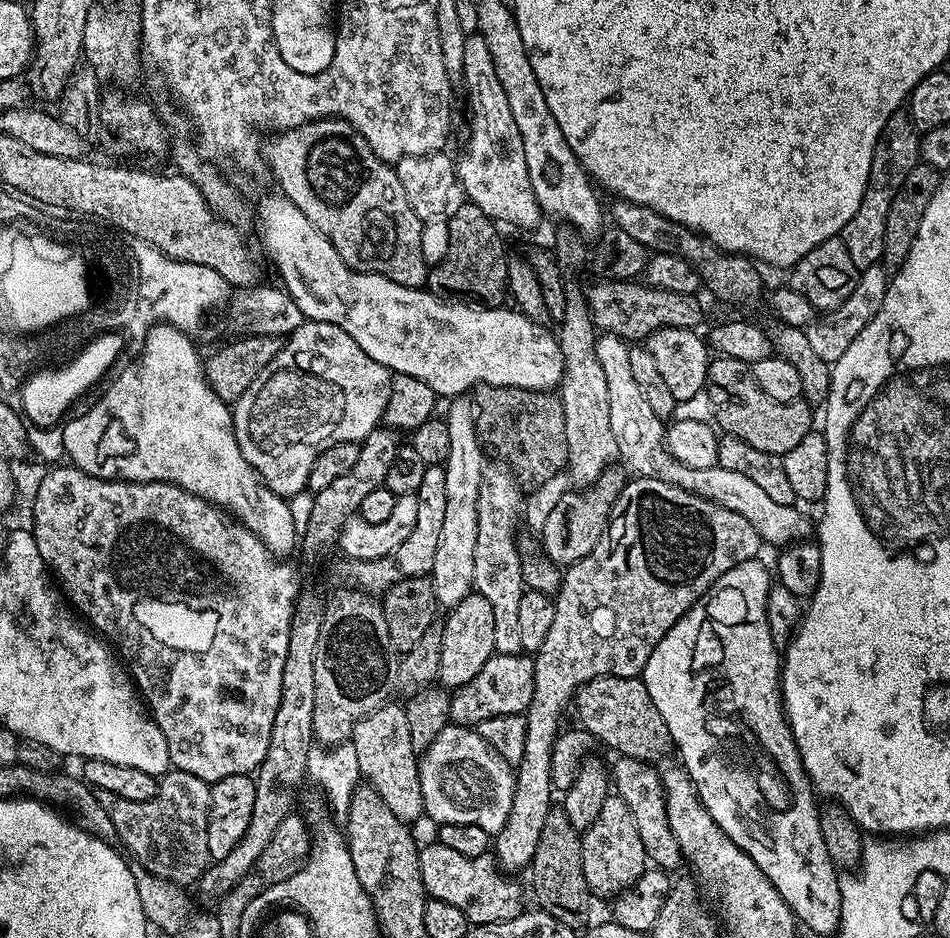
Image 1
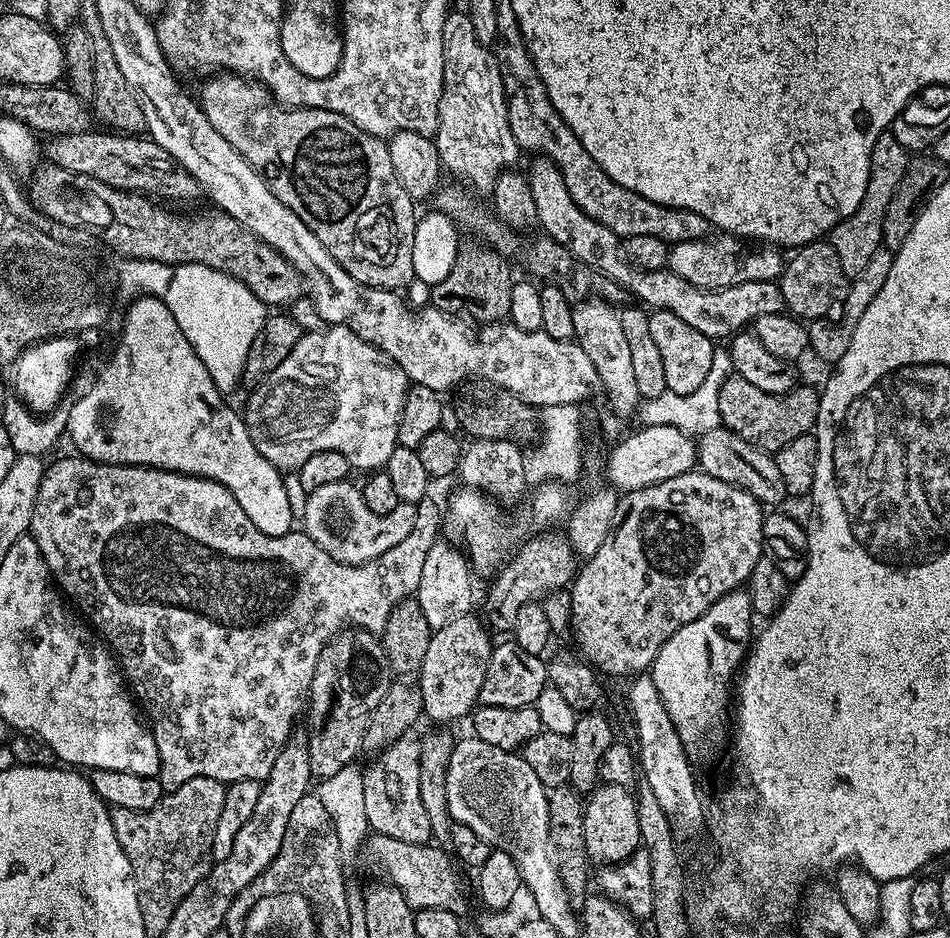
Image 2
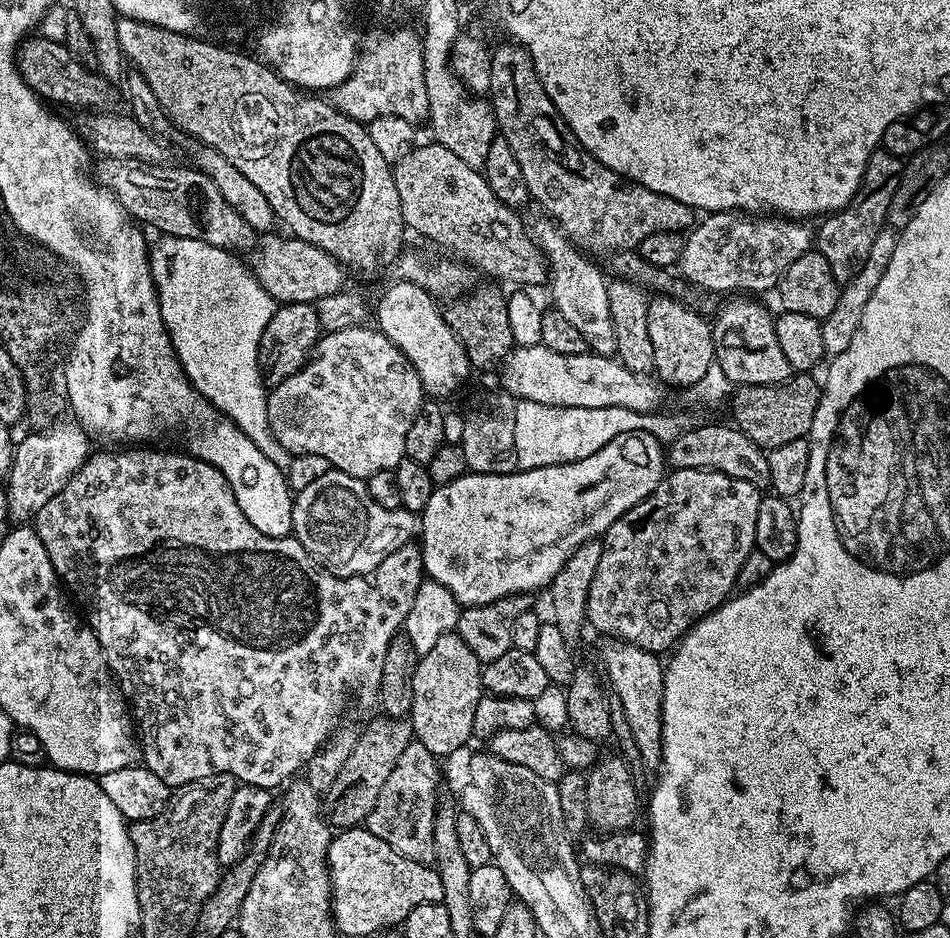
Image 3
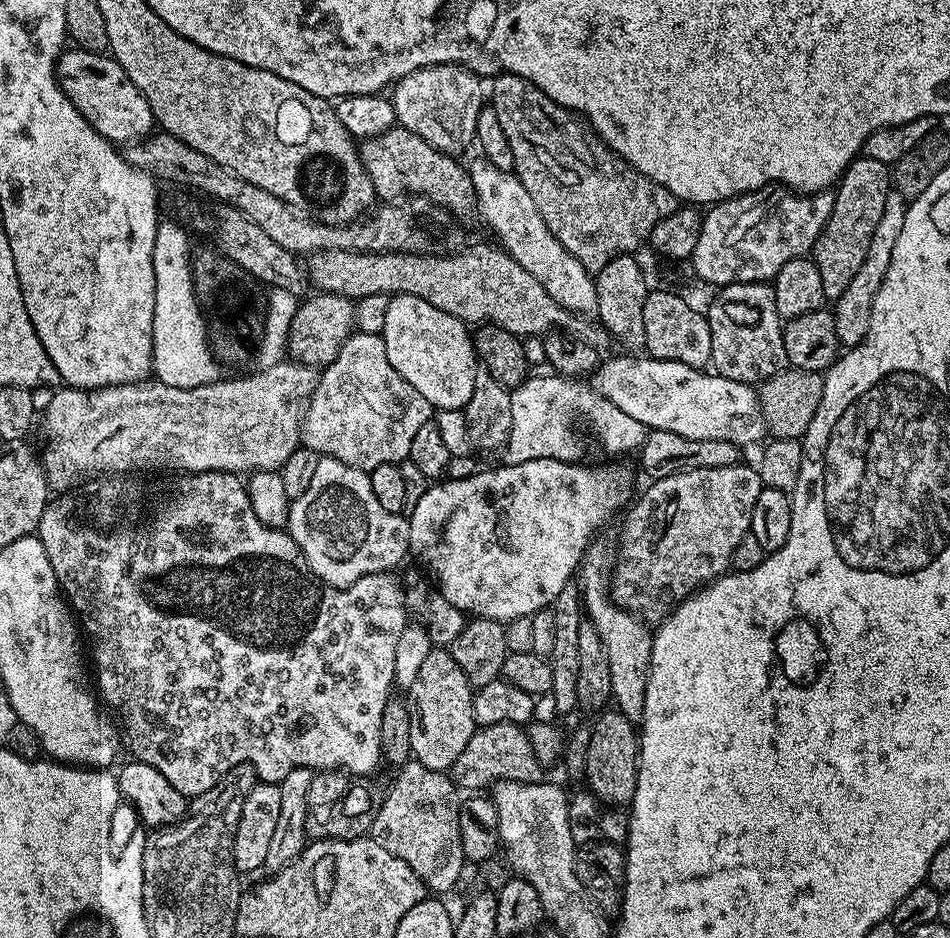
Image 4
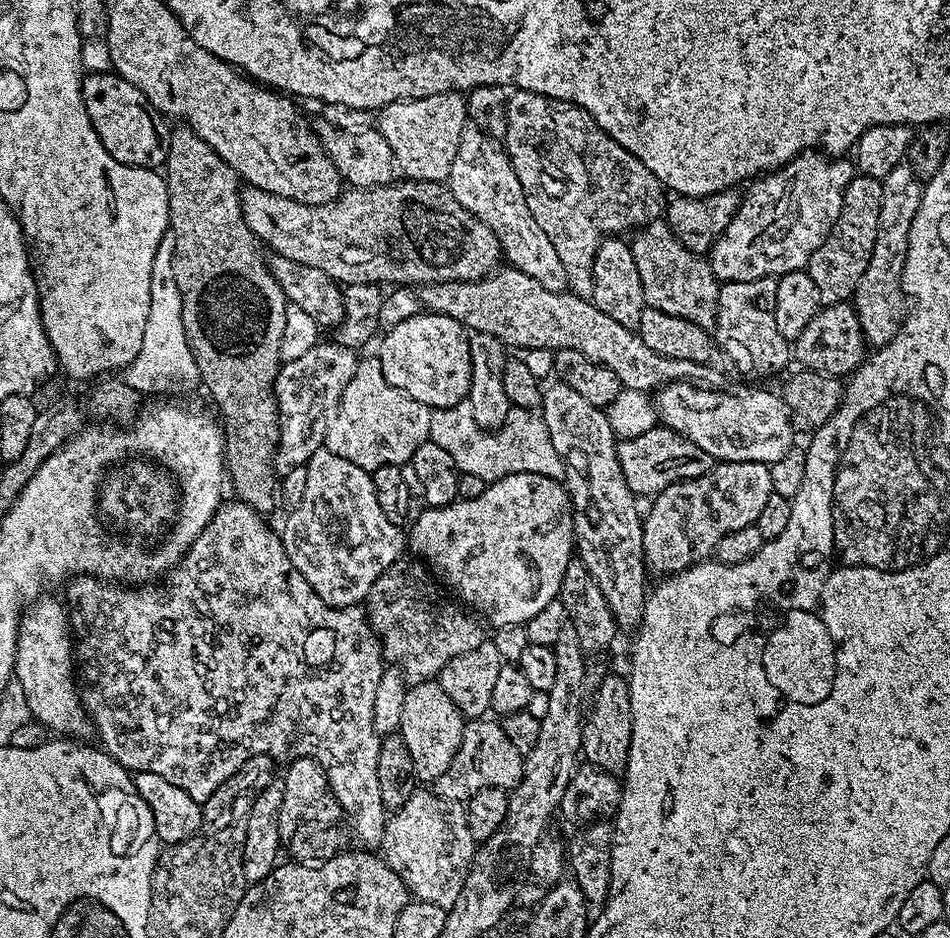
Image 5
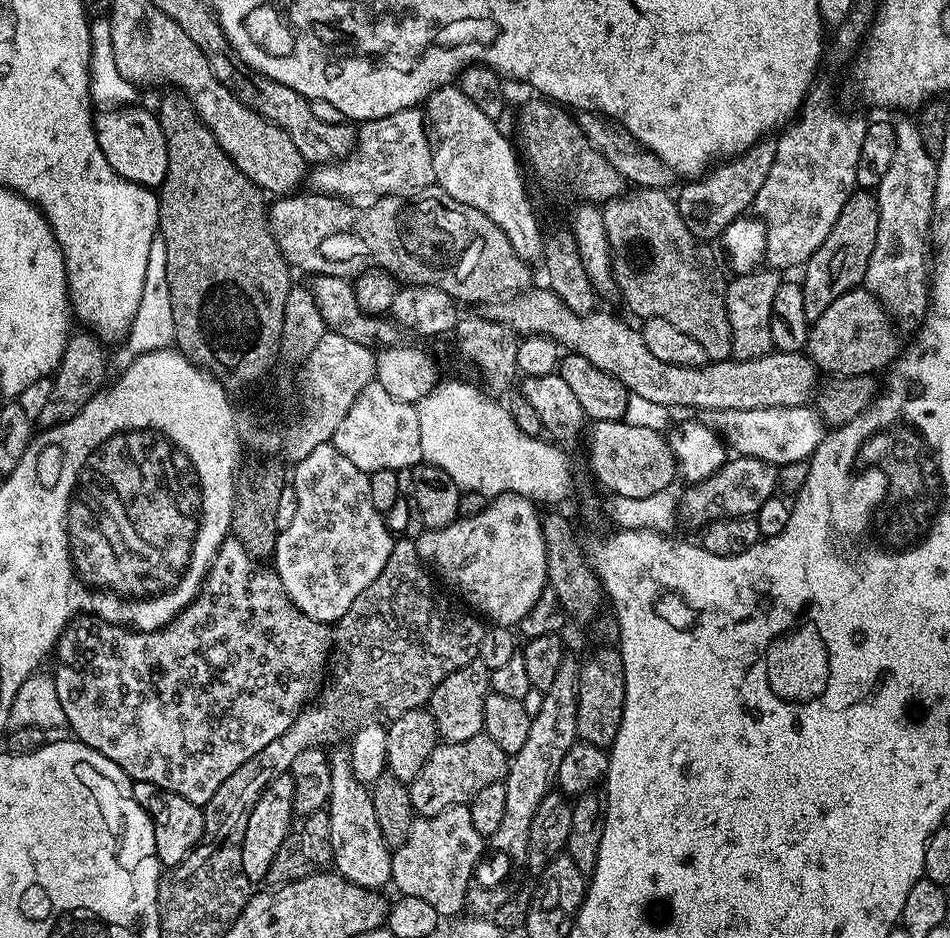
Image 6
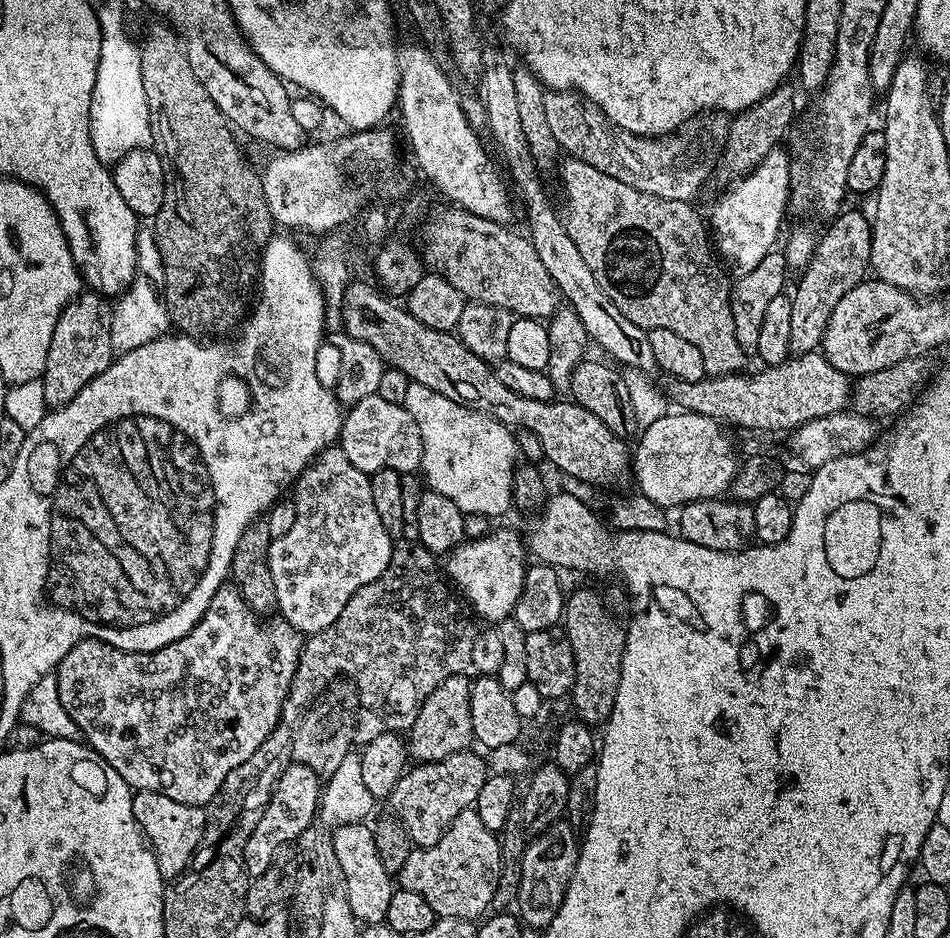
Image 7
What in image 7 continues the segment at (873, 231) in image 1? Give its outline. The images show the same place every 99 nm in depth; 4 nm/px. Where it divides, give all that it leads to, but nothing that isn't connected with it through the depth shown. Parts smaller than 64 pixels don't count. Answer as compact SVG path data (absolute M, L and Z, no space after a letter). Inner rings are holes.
M841 211L827 225L828 228L816 243L816 253L811 263L803 269L800 285L791 293L792 316L790 346L793 353L815 352L823 345L826 322L830 322L830 314L834 314L834 306L842 299L846 290L854 290L860 281L869 275L872 259L872 225L869 217L860 212Z

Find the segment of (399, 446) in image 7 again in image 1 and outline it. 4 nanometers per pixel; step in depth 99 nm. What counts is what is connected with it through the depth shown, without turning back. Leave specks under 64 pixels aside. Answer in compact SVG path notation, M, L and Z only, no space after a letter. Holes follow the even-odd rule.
M307 321L302 326L298 326L298 330L294 330L292 335L283 341L280 352L270 362L270 366L266 366L266 370L262 370L262 374L258 374L258 378L254 378L254 382L250 382L250 386L246 386L246 394L242 394L235 400L232 408L232 431L238 438L238 450L242 450L242 458L246 458L246 462L250 462L252 469L260 475L260 479L264 481L266 487L274 490L274 494L289 498L305 491L308 487L310 470L314 466L318 454L322 454L328 447L338 443L363 442L383 421L386 402L390 398L392 378L393 373L389 372L386 366L374 362L374 358L370 358L370 354L366 354L366 350L362 350L362 346L358 346L358 342L354 342L354 338L350 338L350 334L346 334L346 330L342 330L338 326L330 326L330 322Z

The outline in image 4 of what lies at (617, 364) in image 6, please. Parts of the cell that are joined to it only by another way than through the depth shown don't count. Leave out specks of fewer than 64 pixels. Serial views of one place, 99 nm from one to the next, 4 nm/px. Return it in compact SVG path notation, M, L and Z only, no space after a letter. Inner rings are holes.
M480 244L476 252L457 250L442 256L425 256L419 252L314 252L307 257L306 276L311 283L313 280L317 284L320 292L347 296L353 302L370 294L382 294L389 298L413 295L463 320L468 326L493 324L521 338L543 337L550 332L567 330L590 344L599 345L600 339L605 339L606 333L599 323L588 324L592 322L568 312L558 302L554 302L554 298L542 290L534 274L526 274L526 270L522 270L522 266L518 266L518 262L514 262L514 258L502 247L492 244Z

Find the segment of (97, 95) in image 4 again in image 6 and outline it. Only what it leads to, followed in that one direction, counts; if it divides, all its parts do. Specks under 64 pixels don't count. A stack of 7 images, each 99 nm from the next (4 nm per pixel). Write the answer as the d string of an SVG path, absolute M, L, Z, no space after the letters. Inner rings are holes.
M117 106L101 111L95 117L98 146L102 154L106 154L106 162L110 162L119 176L143 188L156 190L163 184L168 169L166 138L162 134L159 115L155 111L147 112L144 108L136 107Z

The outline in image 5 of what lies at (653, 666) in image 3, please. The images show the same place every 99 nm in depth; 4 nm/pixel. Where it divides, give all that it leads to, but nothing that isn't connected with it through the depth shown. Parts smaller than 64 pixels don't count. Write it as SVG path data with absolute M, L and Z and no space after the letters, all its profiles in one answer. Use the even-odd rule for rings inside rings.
M559 382L549 383L540 397L539 415L550 430L550 442L558 450L562 465L562 483L568 490L572 506L572 534L575 555L590 570L590 578L598 582L602 598L610 606L617 629L635 630L644 613L646 565L642 534L642 512L636 509L637 497L626 486L626 478L618 462L618 437L610 426L607 411L594 402L586 402L582 394Z

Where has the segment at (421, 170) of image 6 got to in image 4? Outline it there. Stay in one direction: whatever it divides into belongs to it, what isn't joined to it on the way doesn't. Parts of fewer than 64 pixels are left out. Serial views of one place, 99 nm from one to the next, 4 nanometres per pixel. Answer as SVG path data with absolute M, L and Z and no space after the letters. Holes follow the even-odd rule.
M437 64L397 80L390 99L399 127L410 130L439 152L455 157L460 154L456 152L475 141L478 114L486 107L486 84L475 72L458 64Z

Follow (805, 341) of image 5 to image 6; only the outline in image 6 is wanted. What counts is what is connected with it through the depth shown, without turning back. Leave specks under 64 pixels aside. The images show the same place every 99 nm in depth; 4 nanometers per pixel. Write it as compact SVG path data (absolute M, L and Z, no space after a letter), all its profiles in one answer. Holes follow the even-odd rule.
M861 286L834 298L808 330L806 355L821 373L834 376L880 374L902 351L901 333L893 317L876 300L876 295Z

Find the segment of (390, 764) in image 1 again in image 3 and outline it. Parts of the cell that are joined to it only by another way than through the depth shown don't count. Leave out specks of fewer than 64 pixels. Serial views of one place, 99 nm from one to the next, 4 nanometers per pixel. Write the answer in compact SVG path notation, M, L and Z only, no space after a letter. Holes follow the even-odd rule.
M411 740L406 750L402 750L390 778L386 778L386 786L382 786L382 794L378 794L378 802L366 821L370 834L382 838L382 842L389 844L398 854L423 864L432 864L436 858L434 810L441 791L440 764L437 756L430 754L420 740Z

